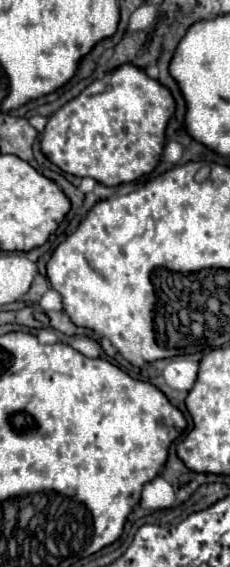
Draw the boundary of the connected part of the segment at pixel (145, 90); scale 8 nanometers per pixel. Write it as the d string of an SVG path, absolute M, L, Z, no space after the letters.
M123 64L103 80L91 82L79 96L49 116L47 126L41 132L41 152L63 172L73 176L91 176L105 186L135 182L157 166L165 146L165 126L173 112L175 100L165 86L149 78L141 68Z

